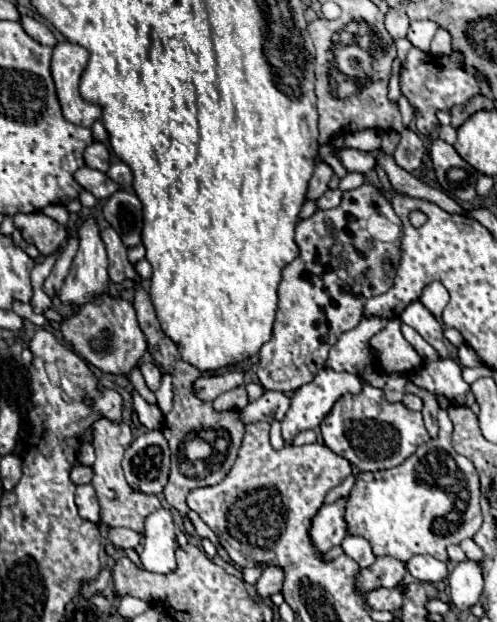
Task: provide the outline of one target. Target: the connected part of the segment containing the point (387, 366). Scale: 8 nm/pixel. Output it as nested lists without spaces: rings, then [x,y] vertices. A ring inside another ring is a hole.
[[[400,318],[390,320],[384,330],[374,334],[370,346],[376,352],[376,360],[380,362],[378,368],[386,374],[410,374],[414,372],[414,368],[420,368],[424,364],[412,344],[408,344],[402,336]]]

